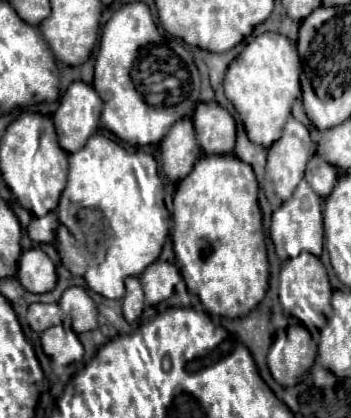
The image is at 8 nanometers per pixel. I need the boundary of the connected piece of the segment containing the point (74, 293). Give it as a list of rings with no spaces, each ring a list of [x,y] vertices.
[[[70,287],[60,299],[60,309],[72,317],[72,329],[76,333],[92,331],[98,327],[98,311],[90,295],[82,287]]]

